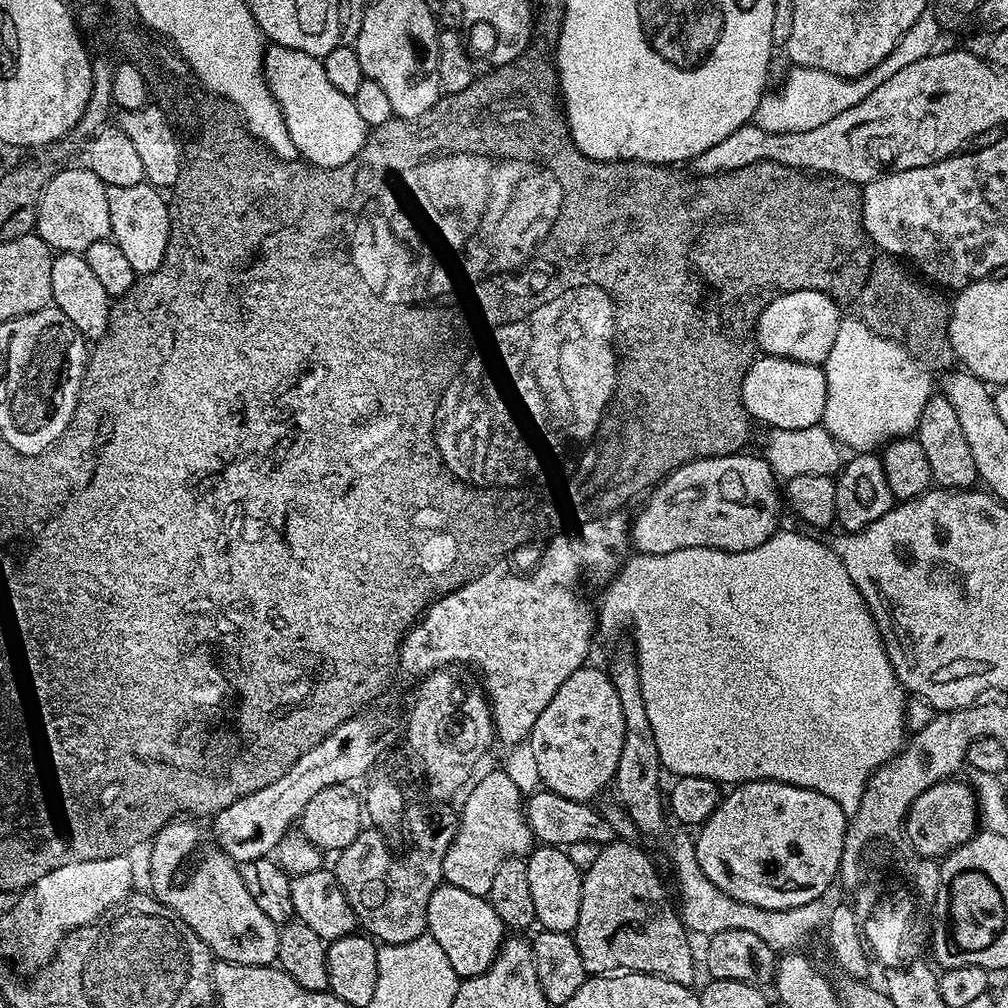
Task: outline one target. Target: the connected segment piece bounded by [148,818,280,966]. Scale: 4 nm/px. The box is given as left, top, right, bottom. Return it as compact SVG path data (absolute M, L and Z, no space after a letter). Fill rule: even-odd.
M188 818L168 821L160 831L151 837L152 853L148 856L148 880L152 883L151 895L156 897L178 917L183 924L190 926L202 942L211 950L216 960L234 962L242 966L272 966L276 964L280 928L271 921L251 898L242 882L242 874L235 860L231 860L215 843L204 844L204 832L199 823ZM176 864L184 864L176 872Z

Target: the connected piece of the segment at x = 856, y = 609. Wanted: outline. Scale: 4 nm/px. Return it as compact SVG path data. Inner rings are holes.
M778 530L770 539L766 542L762 542L762 546L754 546L754 550L723 552L717 548L687 548L686 550L674 550L670 554L646 554L645 556L632 554L632 557L629 555L627 559L621 563L616 575L606 586L609 587L604 594L600 612L598 608L598 624L599 627L601 624L608 632L614 632L624 626L632 626L632 632L636 635L634 651L636 653L636 661L638 662L638 670L640 671L640 690L646 704L646 718L650 718L650 730L654 730L654 742L658 746L658 758L660 759L665 773L673 772L671 775L676 778L682 776L710 778L721 786L735 786L745 784L746 782L754 782L755 780L777 780L778 782L786 782L790 786L802 786L806 790L818 790L818 794L826 794L826 798L834 798L834 802L838 802L838 806L842 806L844 813L851 818L858 810L858 802L862 800L862 794L866 790L868 779L871 778L886 761L894 759L906 743L906 693L903 686L898 682L894 670L890 666L890 658L884 649L884 643L880 637L878 626L874 622L874 618L870 614L870 610L858 590L858 586L854 586L854 578L850 578L850 574L846 574L846 566L842 566L842 558L836 552L835 547L833 547L831 543L823 544L822 541L815 540L812 536L803 536L800 532L784 531L785 530Z

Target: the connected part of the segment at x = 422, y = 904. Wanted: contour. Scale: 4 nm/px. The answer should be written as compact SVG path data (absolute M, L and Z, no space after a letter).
M436 802L428 808L411 809L410 820L416 823L416 848L405 856L395 856L388 849L385 833L375 827L365 827L350 846L340 849L335 857L334 875L354 910L356 923L367 935L380 944L414 942L425 935L428 926L430 894L440 887L444 879L446 850L456 837L457 813L453 805Z

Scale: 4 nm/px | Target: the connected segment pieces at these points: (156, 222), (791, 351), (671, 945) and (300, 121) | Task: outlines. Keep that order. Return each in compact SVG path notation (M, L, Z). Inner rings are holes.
M147 182L138 186L107 186L107 190L112 227L110 239L118 246L118 250L122 250L122 255L130 261L130 266L134 266L137 277L158 270L158 266L162 266L162 258L166 258L166 242L170 238L170 222L172 221L170 204L165 193Z
M804 290L785 292L784 295L773 298L764 307L762 314L756 320L756 331L754 333L754 339L761 353L778 356L782 359L796 360L799 363L823 365L824 359L828 357L831 347L834 346L834 338L838 336L838 326L842 319L841 305L836 302L829 303L831 305L828 308L828 320L812 320L816 316L815 310L812 309L816 304L816 300L812 296L815 295Z
M617 838L612 841L610 844L603 845L601 847L600 853L598 854L598 859L594 861L594 866L590 866L590 870L586 870L582 873L584 881L582 882L582 910L578 910L578 926L576 927L576 931L574 933L574 939L576 945L578 946L578 954L582 954L582 966L584 967L585 973L588 974L619 974L621 972L649 972L651 976L661 976L662 978L666 978L670 982L678 982L679 984L687 984L691 985L693 983L692 979L696 976L696 964L698 968L698 960L692 957L692 944L688 939L690 939L690 933L687 928L685 928L684 923L680 920L679 911L674 907L673 901L672 904L668 901L668 892L664 889L664 884L660 881L660 872L656 869L656 864L654 861L651 860L650 857L647 856L646 853L643 852L642 849L639 848L638 845L632 844L636 842L629 842L627 839L624 838Z
M269 43L264 49L264 77L270 94L282 110L296 151L307 163L320 168L337 168L362 150L368 140L369 126L362 122L352 97L342 94L342 90L328 81L321 57Z

